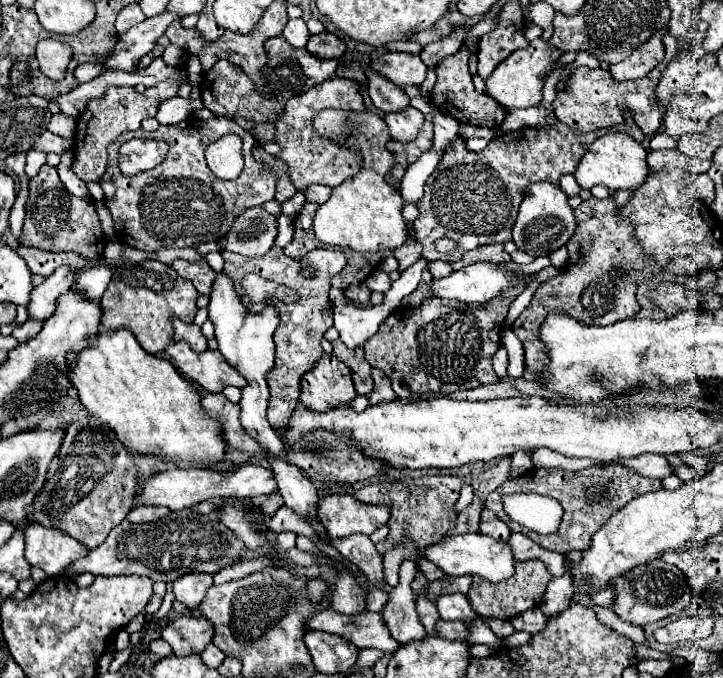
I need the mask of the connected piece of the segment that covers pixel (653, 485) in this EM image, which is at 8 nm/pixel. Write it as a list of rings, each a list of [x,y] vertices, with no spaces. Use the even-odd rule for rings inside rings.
[[[604,464],[604,466],[590,466],[582,472],[566,472],[566,470],[546,470],[546,468],[532,468],[528,470],[526,474],[518,476],[518,478],[512,478],[508,482],[504,482],[500,488],[496,488],[484,502],[484,508],[492,510],[502,522],[508,524],[508,528],[512,532],[522,532],[524,536],[532,538],[536,544],[540,544],[542,548],[546,550],[554,550],[554,552],[560,552],[560,554],[566,554],[570,550],[588,550],[590,548],[590,542],[592,542],[592,534],[602,528],[602,524],[614,514],[618,512],[620,508],[624,508],[632,498],[636,496],[642,496],[646,492],[656,492],[662,488],[662,482],[660,480],[652,480],[652,478],[644,478],[632,470],[628,470],[624,464]],[[584,476],[594,476],[594,478],[600,478],[598,484],[596,480],[590,480],[586,484],[580,486],[580,478]],[[514,492],[536,492],[536,494],[542,494],[542,496],[552,496],[556,500],[560,500],[562,508],[564,508],[564,518],[556,530],[556,534],[548,534],[548,536],[542,536],[542,534],[536,534],[532,530],[522,530],[514,520],[510,520],[510,516],[504,512],[502,508],[502,496],[506,494],[514,494]]]

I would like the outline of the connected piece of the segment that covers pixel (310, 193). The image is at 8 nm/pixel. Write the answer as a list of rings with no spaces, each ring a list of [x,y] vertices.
[[[312,184],[304,190],[306,194],[306,200],[308,202],[316,202],[316,204],[324,204],[328,200],[328,194],[330,194],[330,188],[324,186],[324,184]]]

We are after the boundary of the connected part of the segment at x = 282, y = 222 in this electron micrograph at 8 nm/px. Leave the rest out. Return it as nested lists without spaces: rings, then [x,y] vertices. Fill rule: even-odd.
[[[280,216],[278,218],[278,236],[274,240],[274,248],[286,248],[286,244],[292,240],[292,234],[294,234],[292,218]]]

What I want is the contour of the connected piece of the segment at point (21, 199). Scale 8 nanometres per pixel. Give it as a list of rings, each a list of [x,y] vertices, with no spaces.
[[[26,182],[22,184],[22,188],[18,190],[16,194],[16,202],[12,206],[12,212],[10,212],[10,230],[12,234],[18,238],[22,234],[22,224],[24,224],[24,204],[26,204],[26,198],[28,198],[28,190],[26,190]]]

